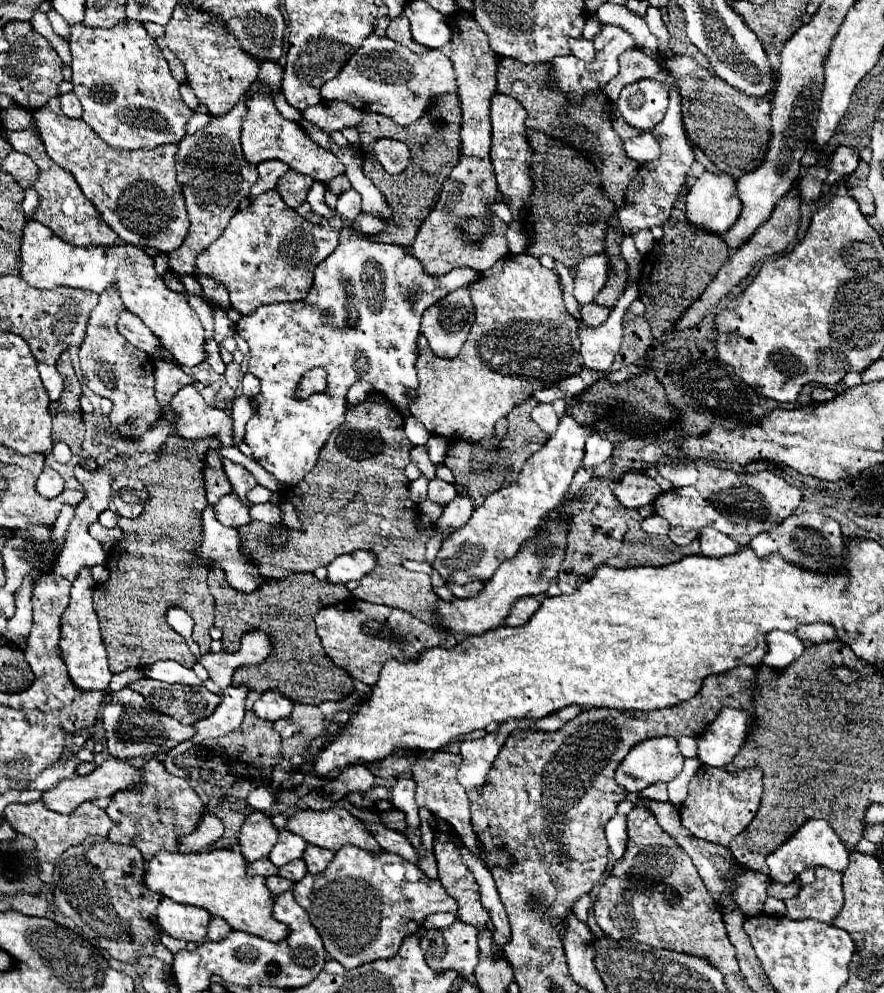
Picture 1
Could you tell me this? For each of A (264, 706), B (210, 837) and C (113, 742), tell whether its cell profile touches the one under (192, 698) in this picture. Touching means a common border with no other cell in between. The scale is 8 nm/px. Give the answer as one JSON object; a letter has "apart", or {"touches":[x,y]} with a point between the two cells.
{"A":"apart","B":"apart","C":{"touches":[158,710]}}

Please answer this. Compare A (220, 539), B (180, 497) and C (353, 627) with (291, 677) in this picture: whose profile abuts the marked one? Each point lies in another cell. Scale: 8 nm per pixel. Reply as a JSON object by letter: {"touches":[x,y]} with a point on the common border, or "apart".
{"A":{"touches":[230,584]},"B":{"touches":[212,595]},"C":{"touches":[320,640]}}

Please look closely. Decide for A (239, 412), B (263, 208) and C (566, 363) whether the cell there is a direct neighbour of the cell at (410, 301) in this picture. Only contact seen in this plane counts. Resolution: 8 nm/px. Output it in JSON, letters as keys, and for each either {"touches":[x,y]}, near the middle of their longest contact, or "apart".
{"A":{"touches":[249,419]},"B":{"touches":[308,290]},"C":{"touches":[416,374]}}

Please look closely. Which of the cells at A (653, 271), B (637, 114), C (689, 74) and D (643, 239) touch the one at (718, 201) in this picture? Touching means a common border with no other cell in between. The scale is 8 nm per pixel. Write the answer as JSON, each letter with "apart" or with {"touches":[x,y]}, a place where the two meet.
{"A":{"touches":[690,221]},"B":"apart","C":{"touches":[721,171]},"D":"apart"}

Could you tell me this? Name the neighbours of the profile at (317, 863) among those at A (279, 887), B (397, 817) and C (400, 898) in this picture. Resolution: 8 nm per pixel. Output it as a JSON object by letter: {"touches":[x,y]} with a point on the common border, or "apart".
{"A":"apart","B":"apart","C":{"touches":[325,869]}}

